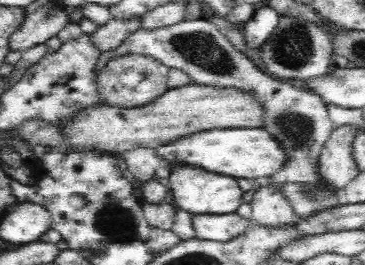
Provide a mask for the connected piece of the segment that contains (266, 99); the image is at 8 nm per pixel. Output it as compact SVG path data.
M201 18L129 34L117 48L99 55L94 70L98 72L112 58L128 53L151 56L169 68L183 70L193 83L235 89L259 103L262 110L261 128L277 142L277 147L285 155L281 168L269 176L263 176L259 182L263 188L277 190L300 221L309 222L309 218L315 218L317 214L347 206L344 192L329 183L320 171L320 156L335 126L327 114L327 103L319 95L269 74L254 59L231 44L217 25Z

